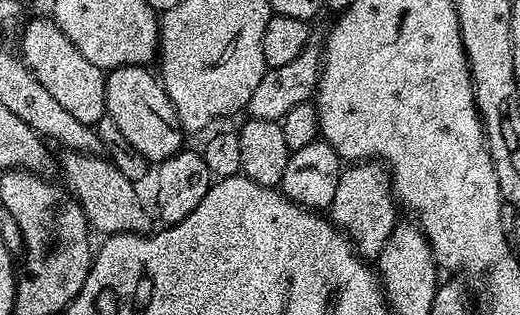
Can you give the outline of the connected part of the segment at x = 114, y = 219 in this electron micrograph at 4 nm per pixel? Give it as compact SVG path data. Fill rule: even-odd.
M68 150L62 155L63 174L67 177L65 186L73 195L80 208L85 212L87 221L92 231L100 230L100 235L110 236L112 234L146 234L152 229L151 218L139 199L136 183L131 182L111 163L110 159L97 154L81 154L78 150Z

